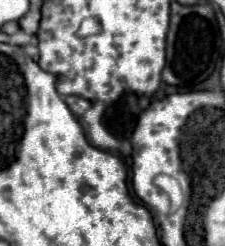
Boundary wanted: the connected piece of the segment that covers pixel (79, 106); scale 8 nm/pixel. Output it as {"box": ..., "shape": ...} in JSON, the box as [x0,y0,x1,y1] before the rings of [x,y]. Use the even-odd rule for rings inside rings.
{"box":[64,96,92,116],"shape":[[[66,96],[66,98],[64,98],[64,102],[68,104],[68,108],[70,108],[76,116],[82,116],[82,114],[92,106],[88,100],[78,98],[78,96]]]}

